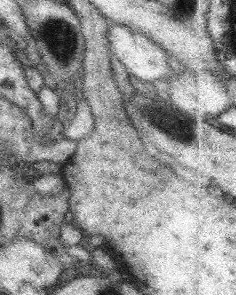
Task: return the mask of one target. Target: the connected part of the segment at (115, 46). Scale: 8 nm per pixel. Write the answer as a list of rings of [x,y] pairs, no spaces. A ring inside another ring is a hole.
[[[114,24],[112,28],[108,25],[107,42],[111,53],[138,83],[152,83],[166,78],[170,72],[168,63],[172,69],[176,66],[157,43],[123,25]]]

